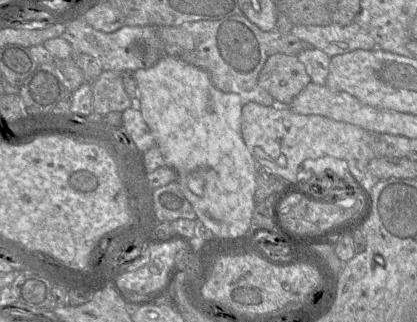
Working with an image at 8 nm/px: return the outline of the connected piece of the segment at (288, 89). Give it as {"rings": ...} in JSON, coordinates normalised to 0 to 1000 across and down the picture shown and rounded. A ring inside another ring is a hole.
{"rings":[[[674,165],[647,174],[621,230],[621,264],[669,329],[693,329],[743,255],[746,239],[715,177]]]}

